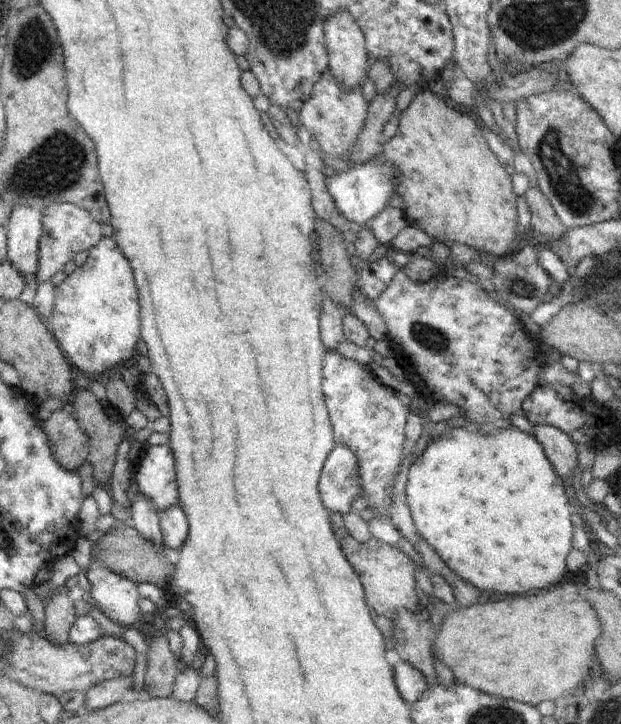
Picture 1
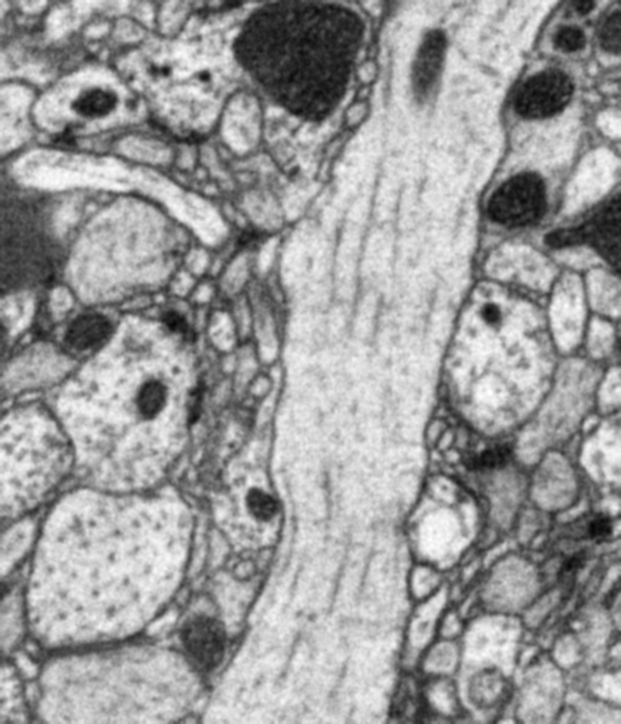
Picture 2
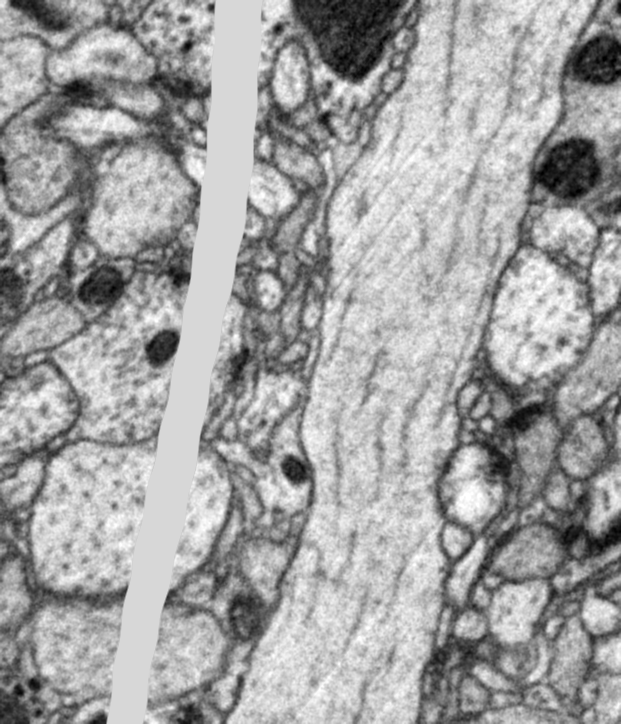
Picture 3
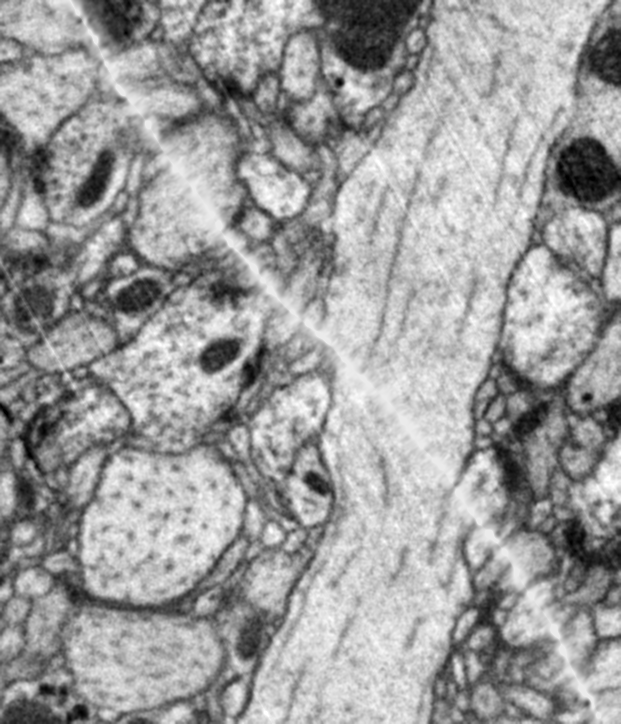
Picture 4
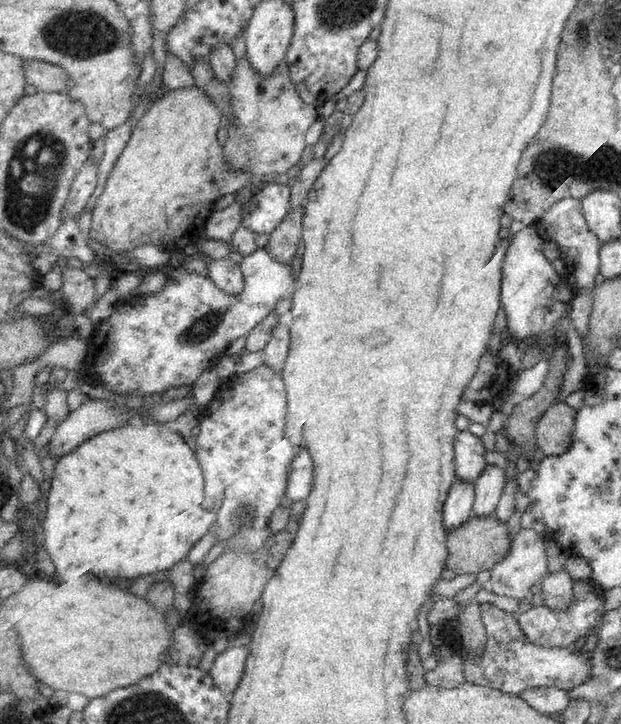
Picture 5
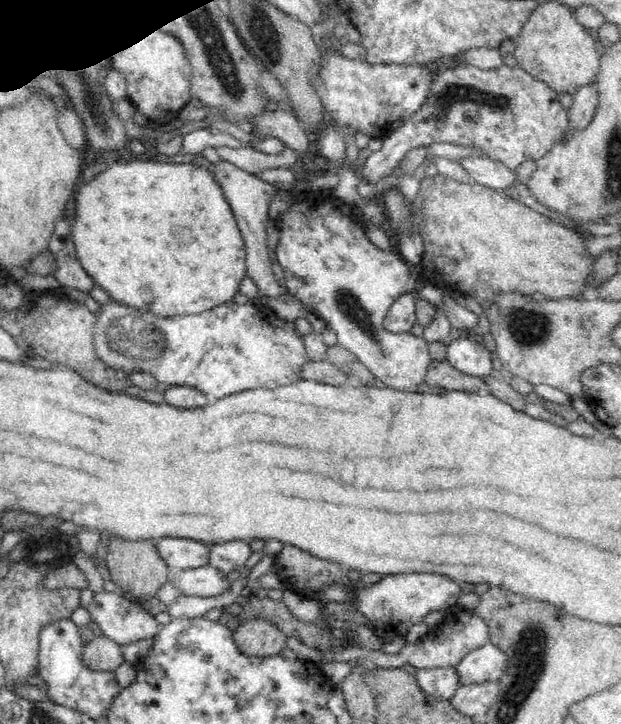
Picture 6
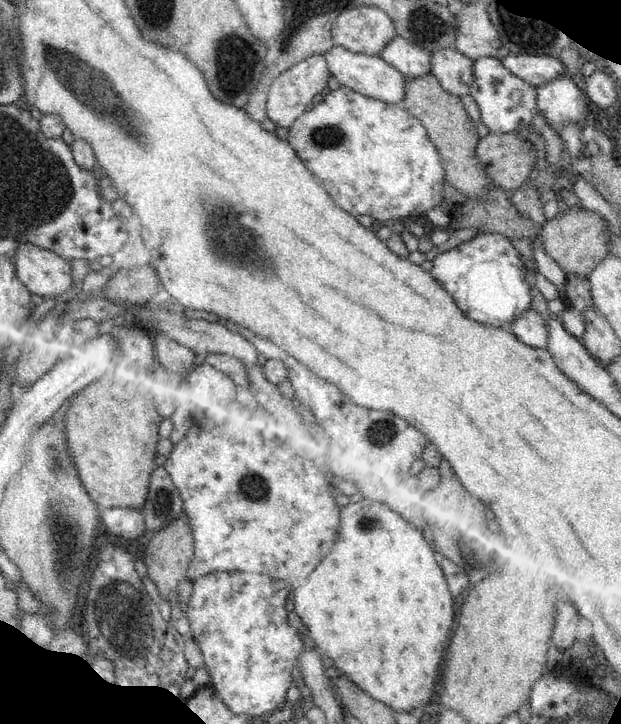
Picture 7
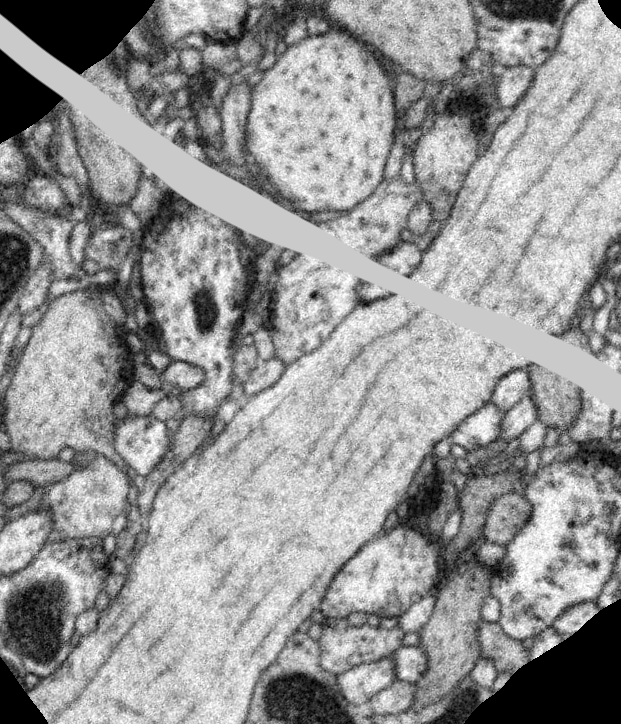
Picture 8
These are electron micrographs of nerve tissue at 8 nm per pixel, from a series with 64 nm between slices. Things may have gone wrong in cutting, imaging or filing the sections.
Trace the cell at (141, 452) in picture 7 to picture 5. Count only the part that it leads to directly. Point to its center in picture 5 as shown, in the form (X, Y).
(161, 192)

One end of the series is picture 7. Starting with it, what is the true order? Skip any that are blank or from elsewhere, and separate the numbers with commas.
7, 2, 3, 4, 1, 8, 5, 6

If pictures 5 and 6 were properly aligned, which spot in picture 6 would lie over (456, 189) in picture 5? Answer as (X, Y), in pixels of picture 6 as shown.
(506, 538)

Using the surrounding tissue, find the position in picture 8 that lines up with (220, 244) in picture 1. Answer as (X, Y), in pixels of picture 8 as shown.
(261, 516)

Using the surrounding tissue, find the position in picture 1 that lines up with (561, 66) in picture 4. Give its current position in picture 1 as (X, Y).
(87, 61)

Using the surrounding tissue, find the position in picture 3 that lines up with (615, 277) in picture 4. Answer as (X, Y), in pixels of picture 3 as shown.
(604, 273)

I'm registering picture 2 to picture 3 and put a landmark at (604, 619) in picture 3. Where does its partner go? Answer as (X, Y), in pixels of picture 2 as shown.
(574, 651)

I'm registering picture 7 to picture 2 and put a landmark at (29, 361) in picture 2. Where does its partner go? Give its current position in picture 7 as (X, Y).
(160, 573)

